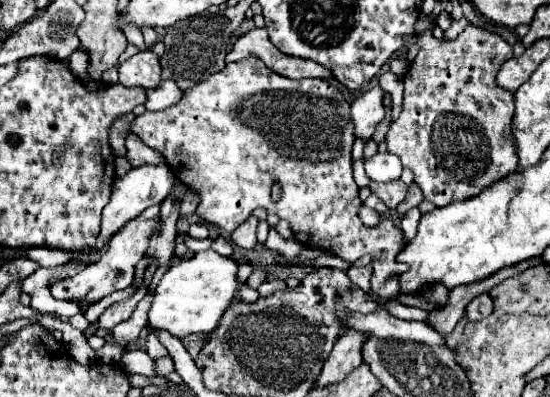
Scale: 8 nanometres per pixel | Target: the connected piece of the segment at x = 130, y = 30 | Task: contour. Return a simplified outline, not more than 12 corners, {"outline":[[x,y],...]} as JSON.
{"outline":[[127,24],[123,32],[129,43],[147,50],[142,32]]}

